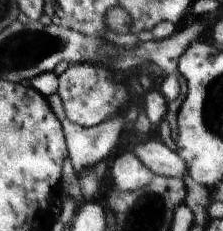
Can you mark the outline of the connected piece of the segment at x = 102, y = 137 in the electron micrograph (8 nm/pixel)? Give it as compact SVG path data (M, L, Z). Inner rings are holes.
M53 93L48 98L49 105L63 128L68 157L77 175L82 169L103 162L113 151L123 129L122 115L108 118L102 124L86 128L73 123L66 114L60 97Z

